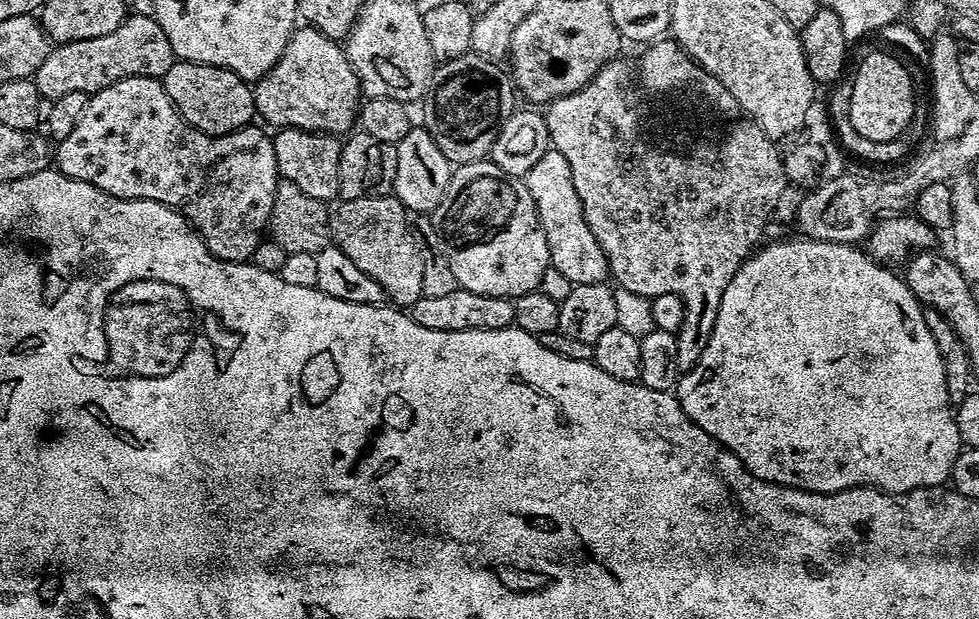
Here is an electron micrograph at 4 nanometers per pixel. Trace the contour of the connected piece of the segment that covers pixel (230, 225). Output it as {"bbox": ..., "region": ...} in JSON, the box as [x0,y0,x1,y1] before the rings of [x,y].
{"bbox":[54,76,281,262],"region":[[[135,76],[134,78],[122,78],[122,82],[114,82],[114,86],[106,86],[106,90],[98,90],[91,93],[88,98],[86,110],[82,110],[82,118],[78,118],[78,126],[70,130],[70,135],[62,138],[54,148],[54,164],[63,176],[74,178],[78,182],[90,182],[98,190],[110,194],[114,198],[123,200],[153,200],[159,204],[165,204],[167,208],[173,208],[180,213],[195,231],[199,232],[201,240],[210,250],[212,256],[217,256],[220,260],[235,260],[237,262],[251,261],[255,246],[265,235],[270,210],[274,206],[274,194],[278,190],[281,182],[278,162],[274,158],[274,146],[272,136],[264,133],[263,127],[249,126],[239,128],[236,132],[227,132],[225,136],[207,136],[204,132],[199,132],[197,128],[191,128],[180,116],[180,111],[170,102],[170,94],[166,94],[163,83],[149,76]]]}

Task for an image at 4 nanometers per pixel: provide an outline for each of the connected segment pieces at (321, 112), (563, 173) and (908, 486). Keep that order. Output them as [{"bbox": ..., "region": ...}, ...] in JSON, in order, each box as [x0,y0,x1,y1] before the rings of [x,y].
[{"bbox":[255,26,362,134],"region":[[[311,26],[297,27],[288,40],[282,58],[264,75],[255,81],[256,116],[264,119],[265,125],[273,124],[273,129],[301,128],[307,132],[326,132],[329,134],[347,133],[357,123],[362,103],[362,89],[352,63],[348,61],[348,53],[337,41],[326,38]]]},{"bbox":[523,150,610,285],"region":[[[550,150],[542,154],[541,160],[528,171],[523,181],[530,190],[530,198],[534,198],[534,206],[546,234],[551,267],[566,274],[573,285],[605,283],[610,276],[606,254],[602,254],[602,246],[598,246],[598,238],[594,238],[584,217],[578,190],[574,190],[574,174],[570,174],[570,162],[566,162],[560,152]]]},{"bbox":[674,238,962,494],"region":[[[795,238],[796,240],[780,240],[777,244],[765,243],[763,247],[752,253],[739,270],[734,274],[730,286],[722,294],[722,306],[718,306],[718,318],[714,322],[714,334],[710,334],[710,342],[706,350],[702,350],[702,358],[698,358],[696,365],[689,372],[681,375],[675,389],[674,395],[679,400],[682,410],[699,428],[706,430],[723,448],[733,452],[737,458],[746,466],[750,474],[754,474],[759,480],[765,480],[771,484],[784,484],[787,488],[803,488],[805,492],[841,492],[847,488],[877,488],[879,492],[890,492],[899,494],[901,492],[912,492],[916,488],[934,488],[943,485],[951,477],[952,467],[956,457],[962,451],[956,417],[953,405],[948,403],[948,391],[946,390],[946,374],[944,363],[938,354],[938,346],[934,346],[934,338],[930,330],[926,330],[926,318],[924,308],[916,295],[908,289],[907,284],[899,275],[896,276],[891,267],[885,266],[879,260],[873,260],[863,247],[854,244],[839,244],[838,242],[826,242],[825,240],[810,240],[807,238]]]}]

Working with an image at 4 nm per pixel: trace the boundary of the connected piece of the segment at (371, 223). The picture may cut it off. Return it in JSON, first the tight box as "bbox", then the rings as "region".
{"bbox":[330,195,424,306],"region":[[[390,195],[354,198],[343,201],[339,206],[341,208],[337,212],[335,209],[330,216],[330,236],[335,247],[340,248],[342,254],[346,254],[346,258],[350,258],[350,262],[354,262],[354,266],[358,266],[358,270],[362,270],[362,274],[368,274],[370,278],[374,278],[374,282],[378,282],[378,286],[382,286],[385,297],[393,305],[411,306],[414,302],[418,302],[418,298],[424,295],[422,290],[424,256],[416,249],[416,244],[412,241],[411,234],[408,233],[410,216],[404,205],[396,199],[395,195]]]}

